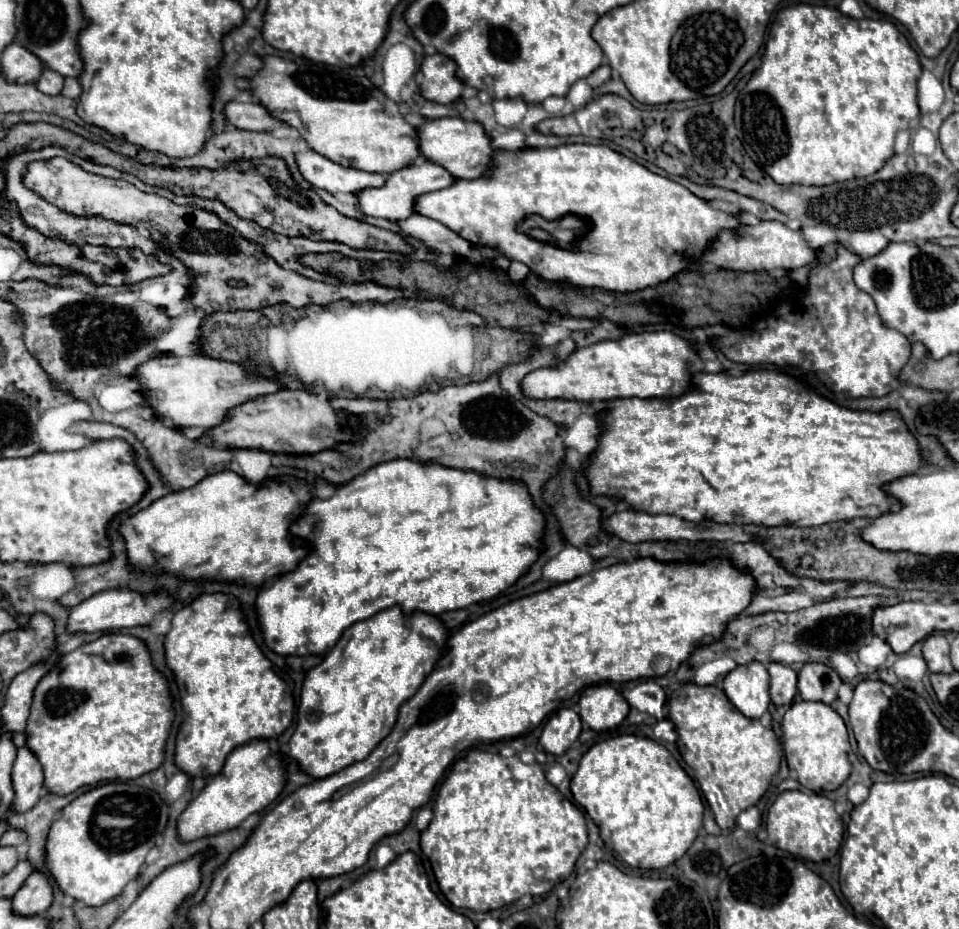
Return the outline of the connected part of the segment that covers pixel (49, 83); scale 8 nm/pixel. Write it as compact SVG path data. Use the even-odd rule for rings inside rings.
M44 69L42 75L38 77L38 81L34 83L38 91L46 93L46 95L58 95L62 91L62 85L64 85L64 77L58 75L56 71L50 71L50 69Z

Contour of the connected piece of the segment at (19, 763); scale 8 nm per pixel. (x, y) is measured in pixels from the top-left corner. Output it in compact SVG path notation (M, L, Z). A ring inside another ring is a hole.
M28 747L18 749L18 757L12 767L12 787L14 787L14 811L24 813L32 809L44 787L44 773Z

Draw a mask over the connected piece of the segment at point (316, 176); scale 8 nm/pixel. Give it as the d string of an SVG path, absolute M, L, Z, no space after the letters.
M298 151L296 165L308 183L330 193L356 193L364 187L384 185L384 175L342 167L314 151Z

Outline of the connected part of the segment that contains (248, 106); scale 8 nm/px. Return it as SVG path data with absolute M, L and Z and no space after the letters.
M228 101L224 105L224 117L230 127L248 129L248 131L266 131L266 129L274 129L282 125L280 121L272 119L270 113L258 103Z

